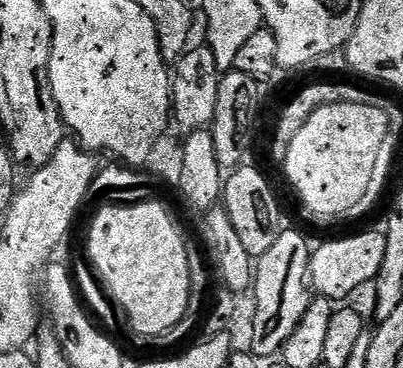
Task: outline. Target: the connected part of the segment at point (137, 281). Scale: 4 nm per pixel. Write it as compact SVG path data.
M137 201L132 205L105 205L102 211L93 219L93 224L89 227L89 259L93 262L93 267L97 270L97 275L101 278L103 286L109 290L109 295L115 302L121 306L123 314L129 318L129 323L141 335L161 335L168 336L175 325L179 325L179 321L183 321L183 317L189 314L189 294L191 293L191 273L187 269L187 242L186 236L181 236L179 228L173 224L171 216L165 212L165 207L161 203L149 203L150 201Z

